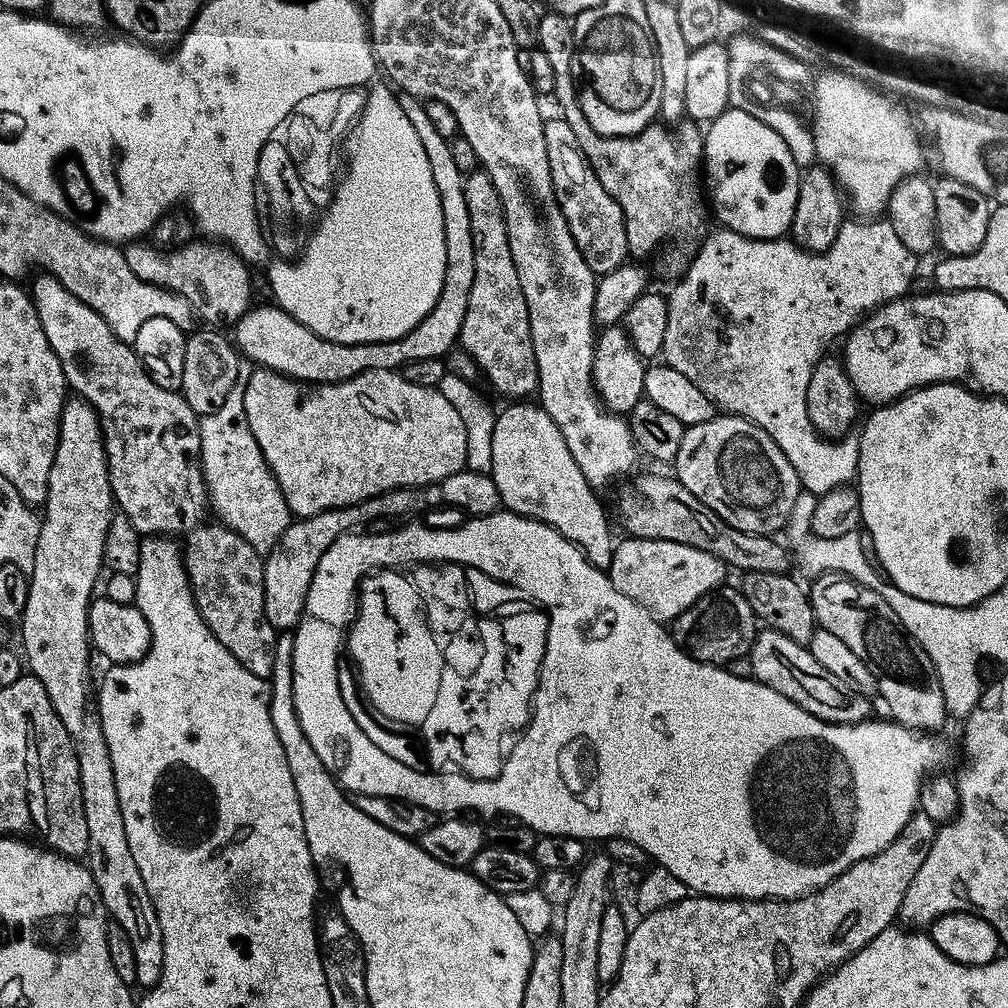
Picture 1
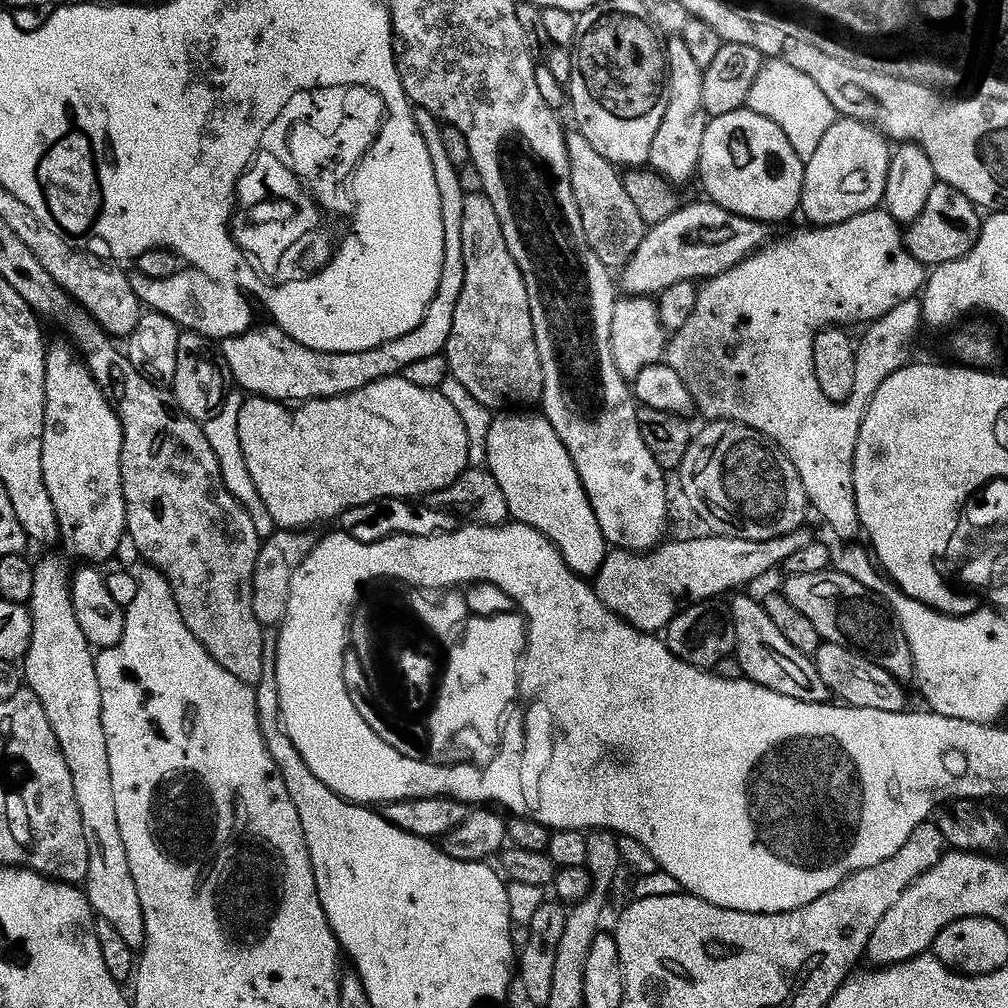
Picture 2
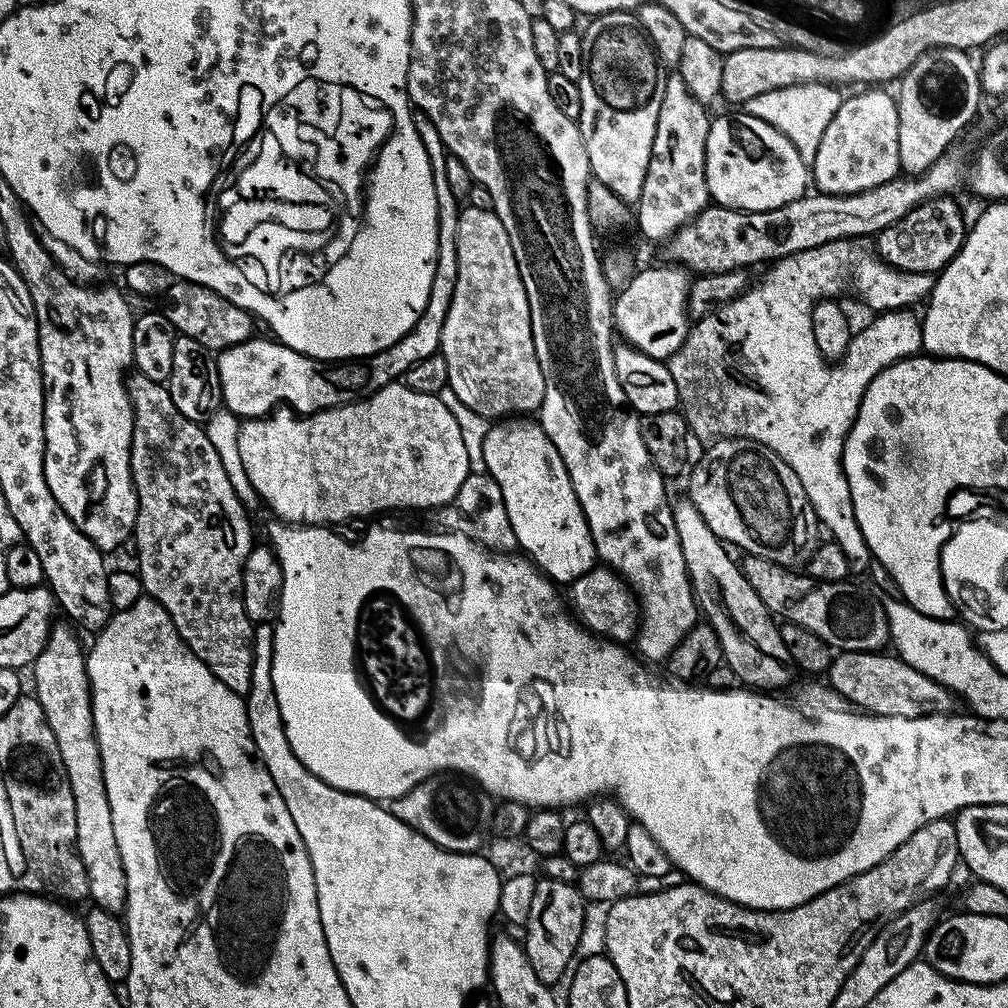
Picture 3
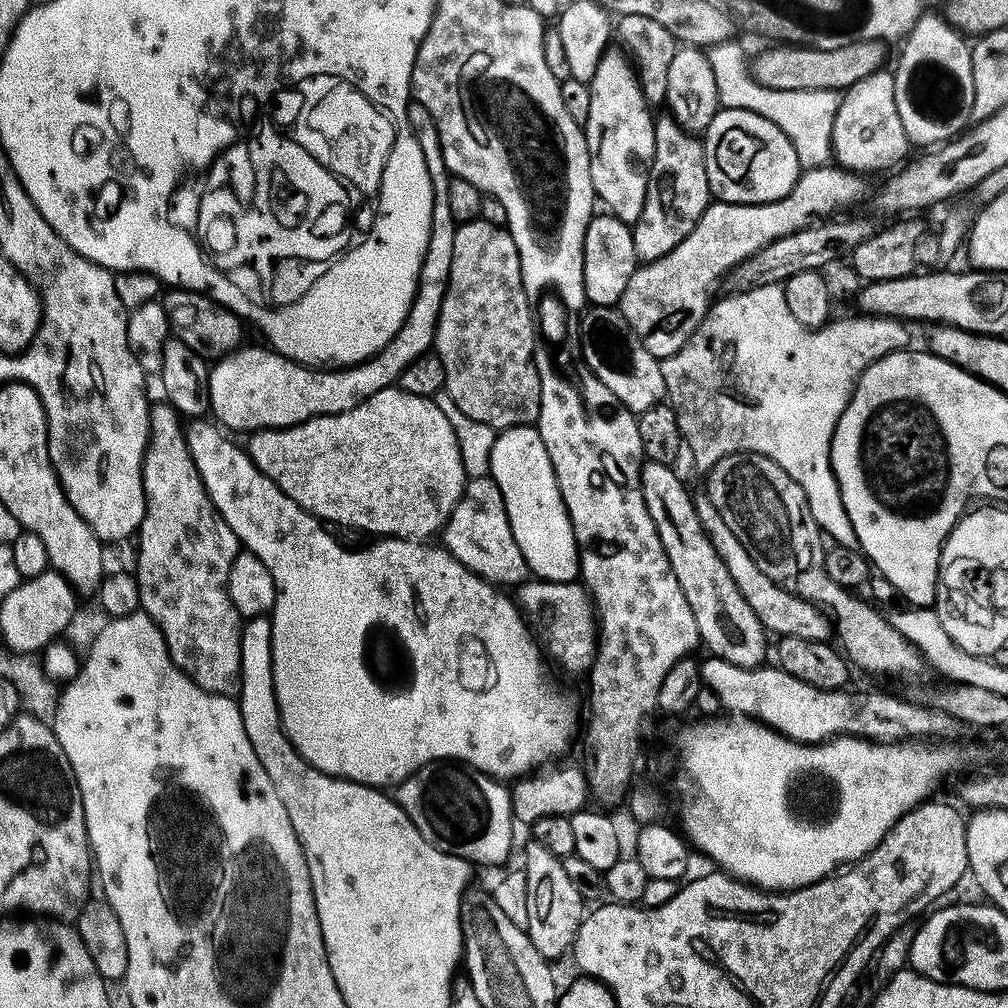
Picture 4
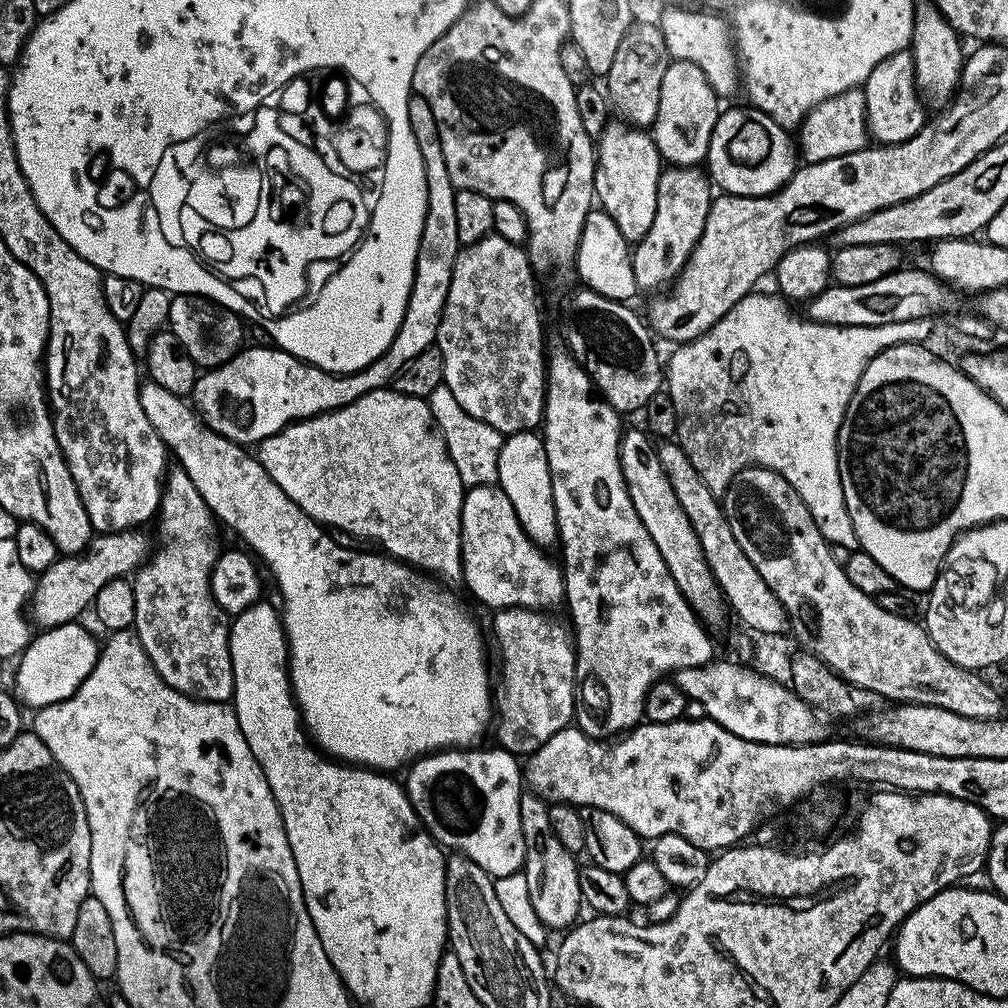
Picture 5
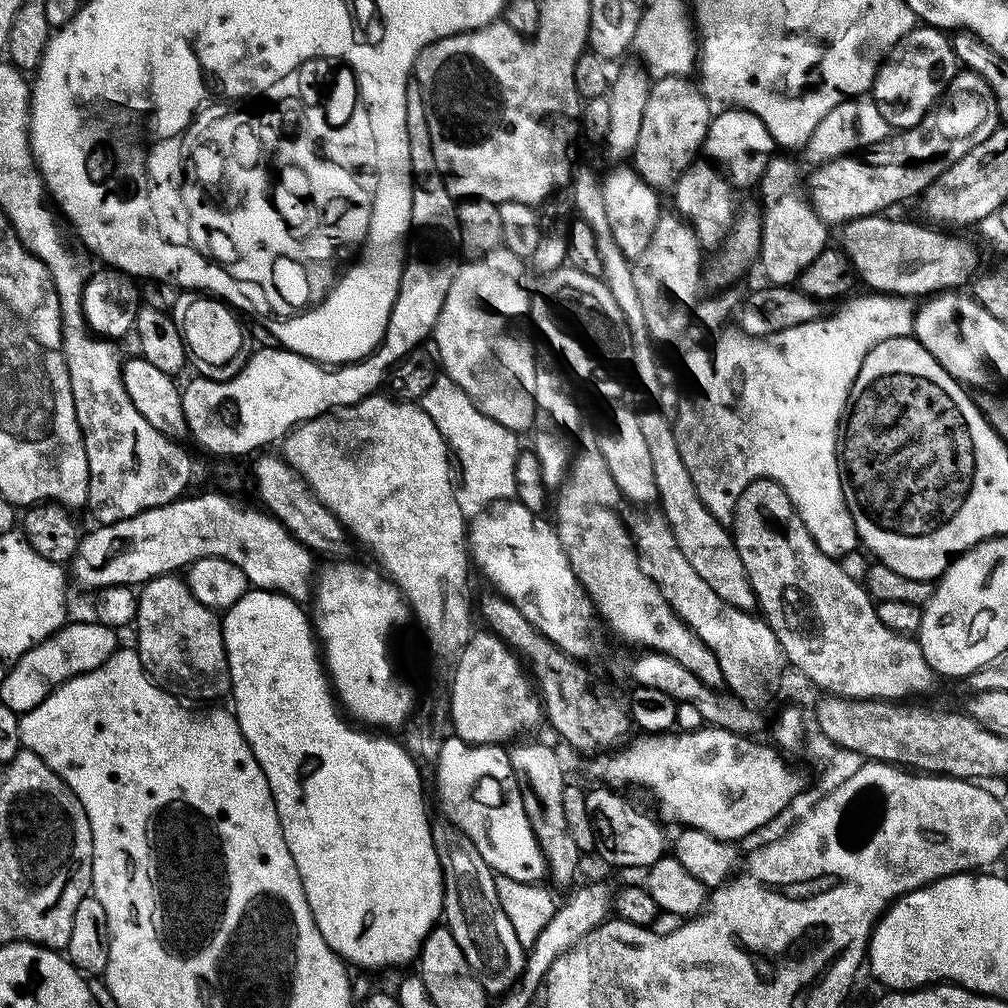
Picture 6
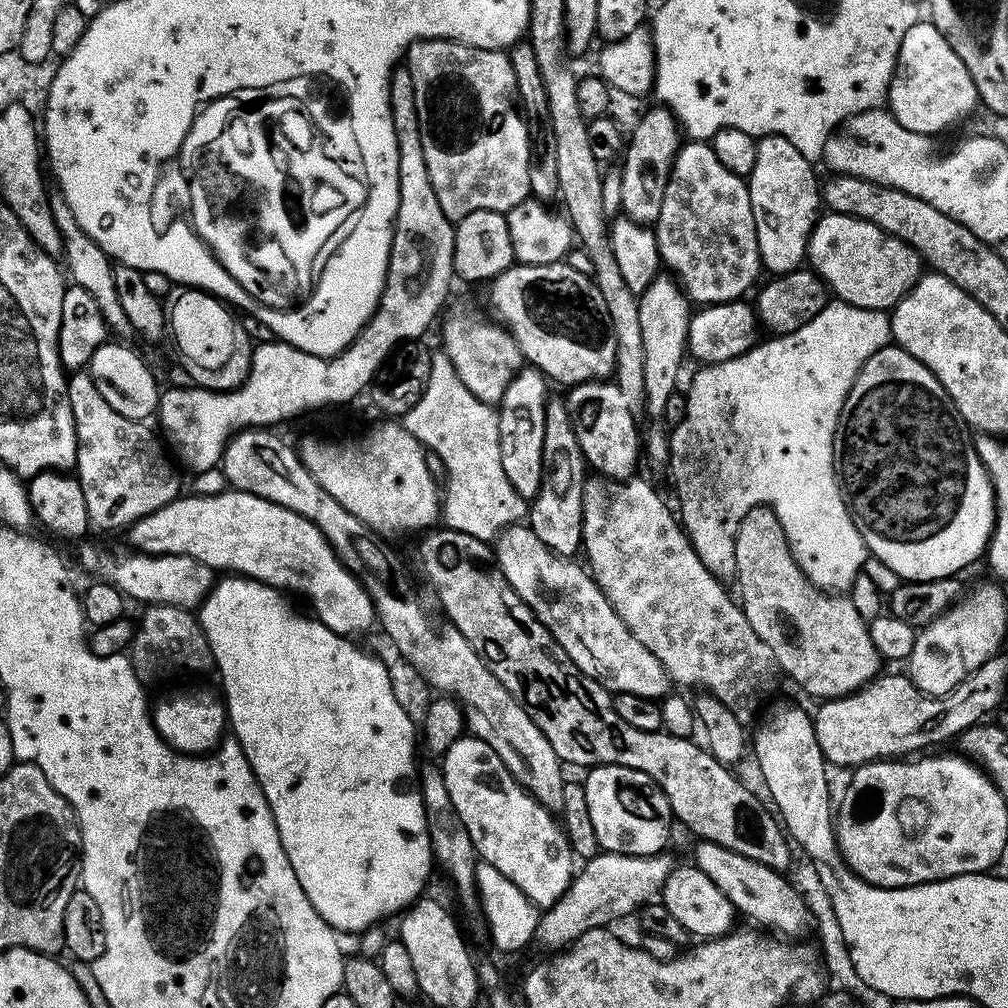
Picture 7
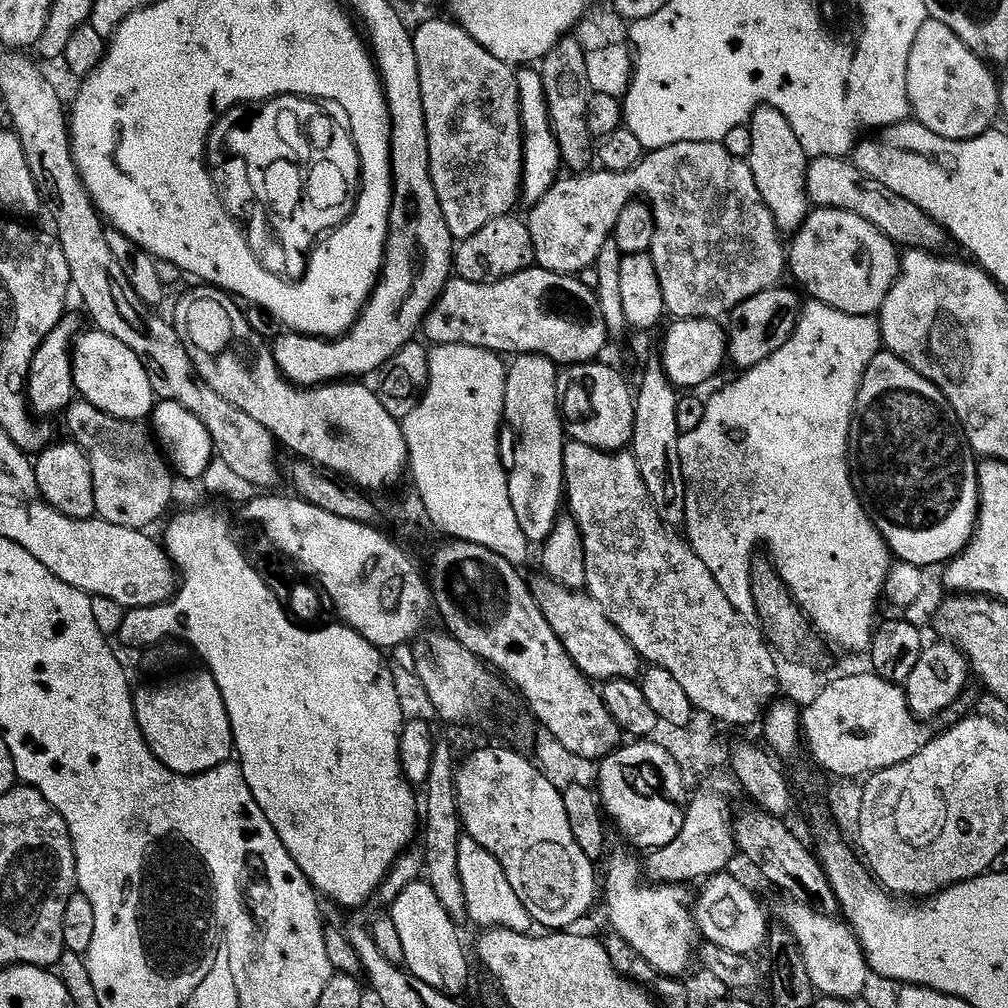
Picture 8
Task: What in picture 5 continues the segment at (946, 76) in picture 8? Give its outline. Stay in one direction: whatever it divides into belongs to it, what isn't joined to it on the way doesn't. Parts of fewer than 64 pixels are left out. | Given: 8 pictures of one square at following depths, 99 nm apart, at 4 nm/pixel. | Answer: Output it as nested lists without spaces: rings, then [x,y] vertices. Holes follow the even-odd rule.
[[[903,50],[890,54],[874,66],[870,76],[866,78],[862,89],[865,96],[865,118],[867,135],[876,144],[897,144],[920,132],[926,122],[926,116],[920,113],[922,100],[917,95],[918,88],[912,85],[917,69],[912,63],[911,51]]]

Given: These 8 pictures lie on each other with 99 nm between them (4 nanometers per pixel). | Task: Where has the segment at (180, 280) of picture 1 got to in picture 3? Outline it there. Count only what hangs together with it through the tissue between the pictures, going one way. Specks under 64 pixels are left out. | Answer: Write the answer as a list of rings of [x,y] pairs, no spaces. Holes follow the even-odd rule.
[[[178,282],[170,286],[168,295],[163,297],[162,304],[164,304],[162,305],[164,317],[172,323],[172,327],[179,335],[194,338],[194,342],[198,342],[213,353],[219,354],[225,348],[253,339],[252,313],[234,306],[226,298],[214,294],[214,290],[206,286]]]

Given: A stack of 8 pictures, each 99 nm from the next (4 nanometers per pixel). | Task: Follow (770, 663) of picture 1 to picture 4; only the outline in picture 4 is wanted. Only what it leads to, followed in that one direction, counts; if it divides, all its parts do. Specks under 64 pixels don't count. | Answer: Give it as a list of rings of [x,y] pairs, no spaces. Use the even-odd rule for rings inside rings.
[[[648,460],[640,469],[640,489],[646,508],[654,518],[658,538],[662,538],[662,546],[670,558],[670,566],[686,594],[686,602],[690,602],[690,610],[694,610],[694,622],[698,622],[703,647],[708,647],[713,657],[734,666],[761,667],[765,663],[764,655],[770,652],[769,633],[762,626],[758,614],[750,608],[750,602],[742,596],[742,590],[734,584],[734,578],[730,578],[726,562],[722,562],[718,550],[714,550],[696,513],[693,493],[684,489],[676,470]]]

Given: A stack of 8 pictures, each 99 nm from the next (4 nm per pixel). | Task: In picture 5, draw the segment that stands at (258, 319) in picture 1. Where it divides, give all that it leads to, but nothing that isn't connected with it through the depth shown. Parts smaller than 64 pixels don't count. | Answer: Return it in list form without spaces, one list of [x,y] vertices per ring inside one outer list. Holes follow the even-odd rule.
[[[412,95],[408,99],[408,113],[418,150],[422,150],[428,205],[408,309],[398,334],[392,339],[392,345],[361,372],[347,374],[324,372],[275,346],[245,347],[237,351],[220,367],[207,369],[196,382],[195,407],[208,427],[220,436],[230,438],[235,444],[256,446],[297,420],[306,420],[322,412],[335,412],[337,408],[374,390],[389,387],[401,366],[433,343],[446,294],[450,290],[454,262],[462,247],[458,238],[458,221],[454,215],[454,198],[458,189],[452,184],[450,170],[446,170],[446,158],[442,158],[442,142],[438,138],[438,122],[434,122],[434,113],[430,111],[426,98]]]

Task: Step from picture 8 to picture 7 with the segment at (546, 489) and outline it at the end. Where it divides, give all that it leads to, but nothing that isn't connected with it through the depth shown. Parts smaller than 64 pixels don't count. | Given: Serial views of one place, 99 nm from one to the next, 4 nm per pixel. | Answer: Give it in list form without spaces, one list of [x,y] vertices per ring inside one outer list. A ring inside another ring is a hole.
[[[526,366],[507,386],[499,411],[500,453],[503,470],[521,497],[532,500],[537,495],[544,474],[543,442],[545,434],[545,410],[550,398],[548,380],[539,369]]]

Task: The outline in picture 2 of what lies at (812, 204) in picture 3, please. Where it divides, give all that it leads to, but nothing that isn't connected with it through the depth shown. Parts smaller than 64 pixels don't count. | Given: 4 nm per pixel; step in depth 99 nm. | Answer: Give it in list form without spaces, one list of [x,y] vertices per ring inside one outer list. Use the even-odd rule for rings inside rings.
[[[707,198],[696,200],[693,204],[681,203],[669,216],[662,218],[645,231],[642,242],[638,242],[638,250],[634,250],[632,257],[619,269],[619,287],[630,296],[655,297],[670,286],[674,286],[674,282],[683,280],[696,282],[701,278],[717,276],[769,243],[768,228],[769,225],[765,221],[738,216]]]

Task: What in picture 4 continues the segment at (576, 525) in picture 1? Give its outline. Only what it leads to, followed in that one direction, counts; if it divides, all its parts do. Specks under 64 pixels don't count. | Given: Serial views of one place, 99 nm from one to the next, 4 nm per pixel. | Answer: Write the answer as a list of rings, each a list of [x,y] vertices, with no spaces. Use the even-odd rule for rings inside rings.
[[[519,424],[497,431],[496,441],[490,450],[490,478],[498,490],[502,490],[506,518],[510,522],[514,542],[518,542],[518,550],[522,550],[522,558],[526,558],[529,573],[537,580],[573,583],[580,575],[580,547],[566,510],[566,502],[562,500],[562,490],[558,490],[558,478],[554,474],[550,454],[546,454],[546,442],[542,442],[539,427]]]

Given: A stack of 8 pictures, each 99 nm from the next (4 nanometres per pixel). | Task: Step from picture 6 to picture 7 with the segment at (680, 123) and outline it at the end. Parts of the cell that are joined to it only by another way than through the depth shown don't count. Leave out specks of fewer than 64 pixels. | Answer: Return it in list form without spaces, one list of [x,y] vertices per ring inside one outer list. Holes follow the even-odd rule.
[[[665,106],[655,107],[639,120],[632,136],[629,135],[623,155],[624,162],[620,166],[622,169],[621,211],[631,220],[645,226],[657,223],[661,214],[668,176],[681,141],[678,121],[671,109]]]

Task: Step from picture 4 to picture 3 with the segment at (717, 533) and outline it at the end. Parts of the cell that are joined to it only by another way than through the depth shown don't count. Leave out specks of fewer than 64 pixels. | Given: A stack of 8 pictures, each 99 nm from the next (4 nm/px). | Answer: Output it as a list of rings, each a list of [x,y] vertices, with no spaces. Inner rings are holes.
[[[745,555],[743,559],[745,578],[773,617],[823,636],[826,643],[840,652],[878,652],[885,647],[883,644],[889,643],[885,609],[875,608],[852,582],[815,581],[807,574],[762,556]]]

